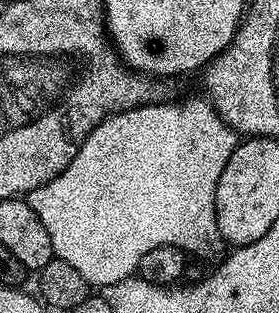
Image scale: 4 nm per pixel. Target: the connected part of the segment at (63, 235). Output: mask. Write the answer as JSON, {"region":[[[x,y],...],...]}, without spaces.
{"region":[[[205,96],[202,97],[190,97],[187,101],[163,99],[149,105],[137,105],[131,109],[113,113],[112,116],[102,120],[86,136],[84,143],[78,148],[77,155],[72,159],[72,163],[68,163],[68,167],[59,177],[53,177],[48,183],[36,187],[29,193],[28,200],[32,211],[36,211],[36,215],[40,215],[40,223],[44,223],[44,227],[48,231],[48,239],[52,239],[55,258],[70,264],[71,267],[76,267],[76,271],[80,271],[80,275],[84,275],[84,279],[91,287],[120,283],[120,279],[135,276],[140,259],[144,259],[144,255],[148,255],[148,251],[154,250],[156,247],[175,245],[188,255],[194,256],[195,253],[198,257],[214,257],[218,252],[220,252],[219,254],[223,252],[222,232],[216,219],[216,187],[220,183],[220,175],[224,175],[224,167],[228,163],[232,151],[240,143],[240,137],[232,126],[215,111],[213,104]]]}

